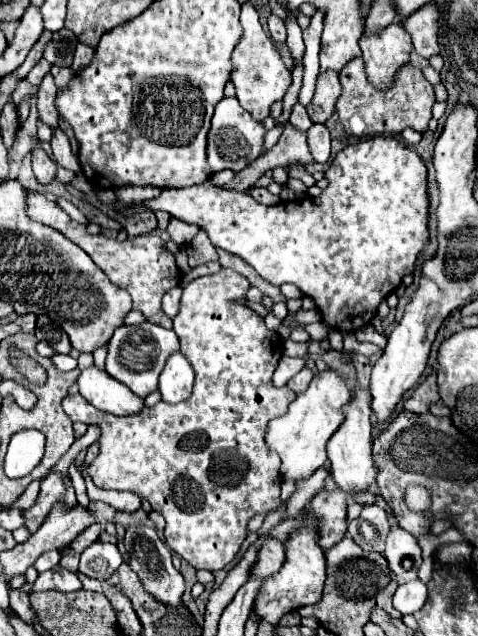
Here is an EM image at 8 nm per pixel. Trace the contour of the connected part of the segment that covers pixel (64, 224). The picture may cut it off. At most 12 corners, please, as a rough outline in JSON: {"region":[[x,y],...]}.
{"region":[[27,191],[31,219],[79,245],[147,321],[171,329],[161,297],[179,283],[155,235],[119,241]]}

